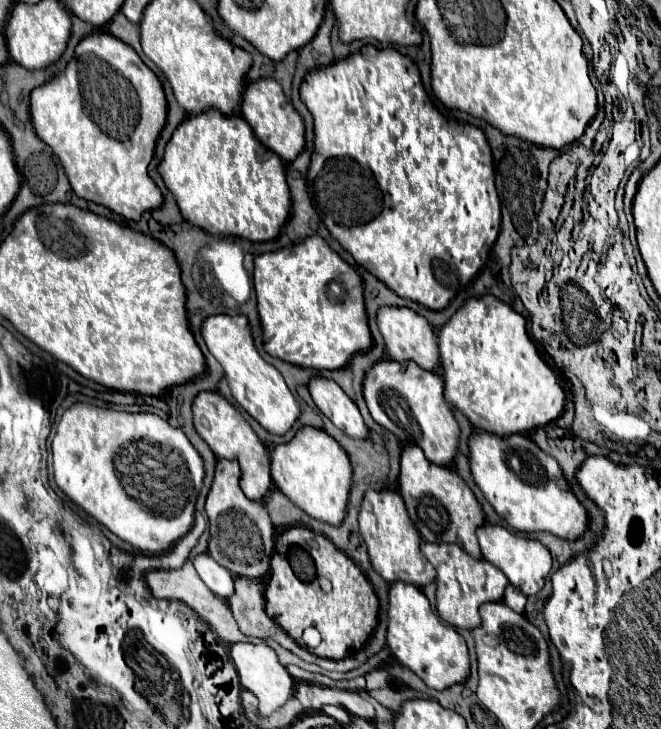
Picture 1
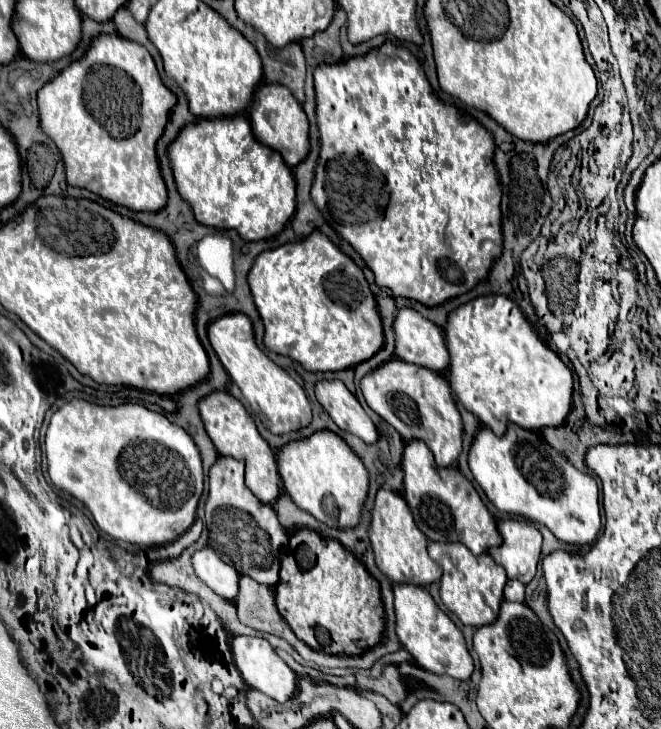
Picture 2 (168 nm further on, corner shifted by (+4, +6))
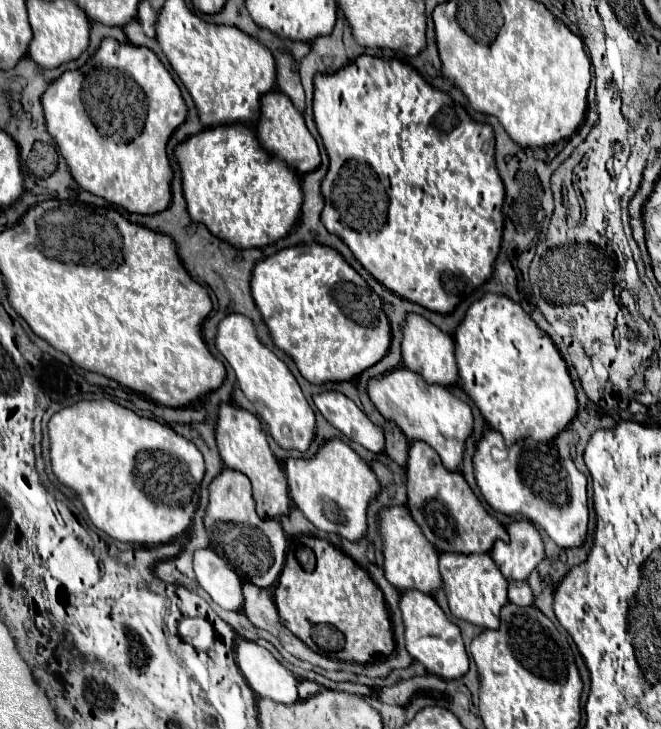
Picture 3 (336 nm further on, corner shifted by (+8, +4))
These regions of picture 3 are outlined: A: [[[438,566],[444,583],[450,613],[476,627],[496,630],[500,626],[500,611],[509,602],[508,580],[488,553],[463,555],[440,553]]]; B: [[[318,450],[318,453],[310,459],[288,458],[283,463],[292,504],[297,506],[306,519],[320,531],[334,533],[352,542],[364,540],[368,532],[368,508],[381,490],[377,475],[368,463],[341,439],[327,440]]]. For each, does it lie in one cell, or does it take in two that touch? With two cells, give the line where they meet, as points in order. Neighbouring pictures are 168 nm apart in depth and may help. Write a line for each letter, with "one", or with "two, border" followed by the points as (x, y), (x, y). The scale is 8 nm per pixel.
A: one
B: one

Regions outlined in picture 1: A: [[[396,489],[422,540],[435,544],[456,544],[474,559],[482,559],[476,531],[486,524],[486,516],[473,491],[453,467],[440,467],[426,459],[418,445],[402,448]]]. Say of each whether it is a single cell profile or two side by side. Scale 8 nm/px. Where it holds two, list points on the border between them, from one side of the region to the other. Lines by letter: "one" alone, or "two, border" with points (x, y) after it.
A: one

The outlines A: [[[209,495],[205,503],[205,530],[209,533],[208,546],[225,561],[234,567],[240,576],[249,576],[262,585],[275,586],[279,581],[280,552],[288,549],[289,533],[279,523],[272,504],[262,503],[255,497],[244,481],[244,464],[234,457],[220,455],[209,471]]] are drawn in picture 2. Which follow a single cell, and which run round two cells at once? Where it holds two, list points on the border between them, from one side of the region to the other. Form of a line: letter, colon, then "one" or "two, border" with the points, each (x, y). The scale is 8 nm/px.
A: one

